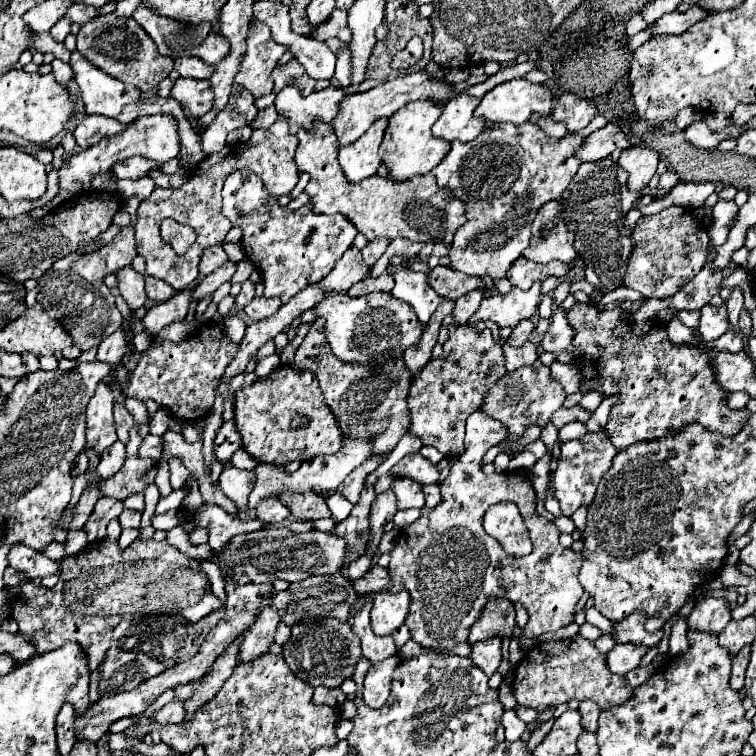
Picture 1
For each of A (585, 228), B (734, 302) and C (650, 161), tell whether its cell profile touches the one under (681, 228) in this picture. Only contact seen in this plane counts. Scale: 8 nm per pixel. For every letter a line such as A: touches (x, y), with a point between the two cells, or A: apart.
A: touches (629, 257)
B: apart
C: apart

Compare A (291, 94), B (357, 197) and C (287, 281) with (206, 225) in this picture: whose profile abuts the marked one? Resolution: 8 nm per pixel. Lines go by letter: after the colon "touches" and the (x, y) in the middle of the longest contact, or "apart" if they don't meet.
A: touches (288, 124)
B: touches (294, 154)
C: touches (225, 181)

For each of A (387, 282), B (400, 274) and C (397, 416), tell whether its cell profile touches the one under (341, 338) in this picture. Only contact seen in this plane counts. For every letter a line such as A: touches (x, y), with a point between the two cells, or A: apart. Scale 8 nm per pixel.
A: touches (379, 291)
B: touches (409, 306)
C: touches (349, 362)

